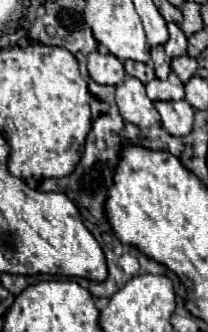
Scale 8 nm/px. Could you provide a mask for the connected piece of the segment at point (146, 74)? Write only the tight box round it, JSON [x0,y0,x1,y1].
[124,61,154,83]

